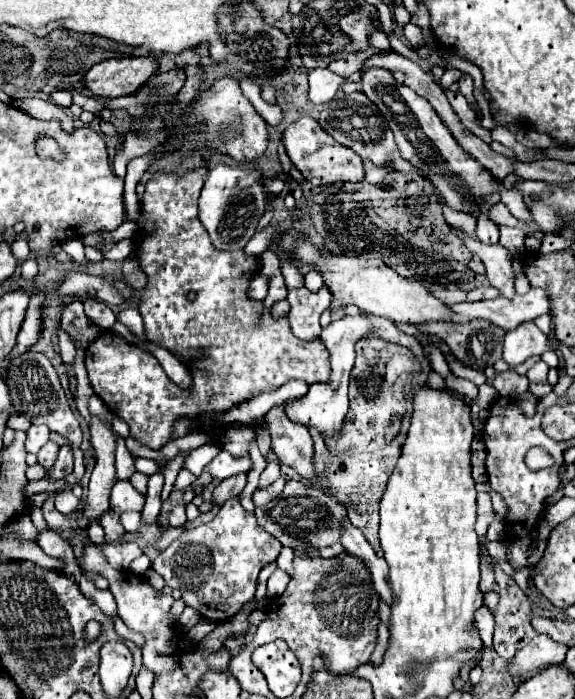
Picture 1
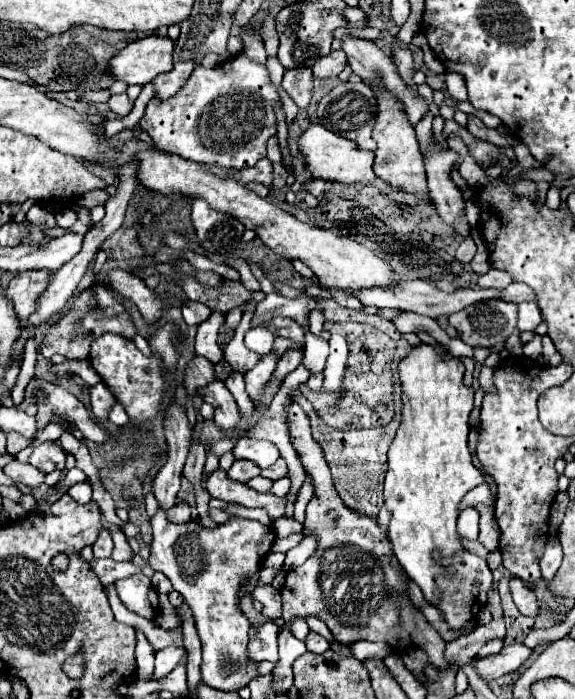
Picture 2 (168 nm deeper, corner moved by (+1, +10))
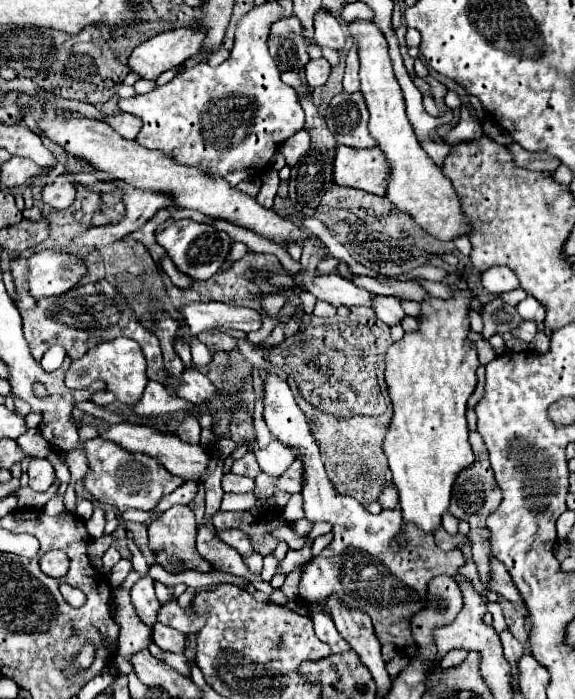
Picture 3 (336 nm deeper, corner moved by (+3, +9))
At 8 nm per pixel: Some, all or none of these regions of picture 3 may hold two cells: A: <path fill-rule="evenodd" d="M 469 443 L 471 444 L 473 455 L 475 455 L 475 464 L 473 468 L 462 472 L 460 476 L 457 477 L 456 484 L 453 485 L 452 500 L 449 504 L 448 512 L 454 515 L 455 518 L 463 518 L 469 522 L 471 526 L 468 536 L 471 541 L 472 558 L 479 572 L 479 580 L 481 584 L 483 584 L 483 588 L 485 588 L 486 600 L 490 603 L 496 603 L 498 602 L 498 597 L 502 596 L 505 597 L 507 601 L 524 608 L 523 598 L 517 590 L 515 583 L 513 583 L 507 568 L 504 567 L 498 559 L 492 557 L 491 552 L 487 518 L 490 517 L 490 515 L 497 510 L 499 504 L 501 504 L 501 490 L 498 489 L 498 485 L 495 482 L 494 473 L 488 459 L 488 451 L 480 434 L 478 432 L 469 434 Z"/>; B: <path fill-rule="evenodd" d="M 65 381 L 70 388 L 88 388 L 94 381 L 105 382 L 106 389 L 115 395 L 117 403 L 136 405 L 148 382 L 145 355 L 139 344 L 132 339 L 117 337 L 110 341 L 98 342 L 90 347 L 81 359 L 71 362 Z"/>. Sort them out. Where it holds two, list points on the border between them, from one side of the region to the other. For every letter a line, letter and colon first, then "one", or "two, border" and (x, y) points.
A: two, border (492, 557), (489, 561), (490, 578), (488, 586), (499, 595)
B: one

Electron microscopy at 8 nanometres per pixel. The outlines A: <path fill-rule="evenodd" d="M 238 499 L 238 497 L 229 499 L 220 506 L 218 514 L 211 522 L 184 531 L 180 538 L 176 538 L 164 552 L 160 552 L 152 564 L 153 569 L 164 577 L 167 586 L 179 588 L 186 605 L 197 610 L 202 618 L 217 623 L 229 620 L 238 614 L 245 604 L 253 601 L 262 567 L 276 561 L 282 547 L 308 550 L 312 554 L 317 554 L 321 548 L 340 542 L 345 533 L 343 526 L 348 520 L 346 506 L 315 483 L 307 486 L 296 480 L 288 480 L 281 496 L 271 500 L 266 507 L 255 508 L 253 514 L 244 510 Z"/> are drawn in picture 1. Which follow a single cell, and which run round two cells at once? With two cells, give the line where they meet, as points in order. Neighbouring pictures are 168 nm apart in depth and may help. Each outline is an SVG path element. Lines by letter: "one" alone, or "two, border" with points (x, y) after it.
A: two, border (253, 512), (256, 521), (282, 546)

